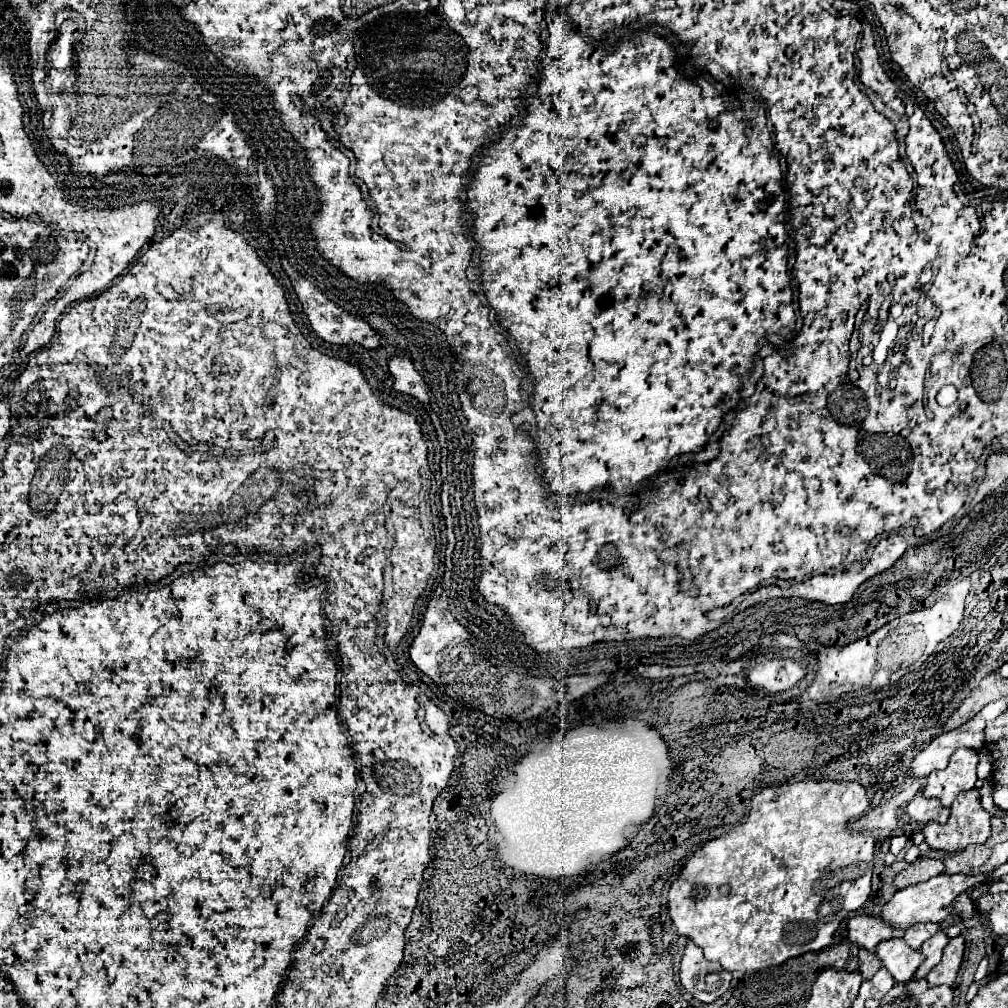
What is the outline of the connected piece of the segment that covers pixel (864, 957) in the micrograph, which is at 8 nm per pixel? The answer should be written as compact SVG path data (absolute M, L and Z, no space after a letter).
M859 949L859 971L863 975L863 979L871 979L877 971L879 971L879 957L875 957L875 951L867 951L867 949Z

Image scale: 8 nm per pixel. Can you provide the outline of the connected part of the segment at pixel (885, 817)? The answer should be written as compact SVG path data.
M916 780L907 789L887 800L883 805L871 809L861 819L851 823L853 831L873 831L873 829L895 829L897 827L897 809L910 802L924 784Z

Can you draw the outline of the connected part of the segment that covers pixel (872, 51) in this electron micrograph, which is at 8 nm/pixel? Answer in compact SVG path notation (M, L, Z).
M868 23L863 25L863 35L861 47L858 51L858 58L860 62L859 78L861 82L873 90L895 112L904 115L904 104L896 97L898 87L886 74L880 63L872 27Z

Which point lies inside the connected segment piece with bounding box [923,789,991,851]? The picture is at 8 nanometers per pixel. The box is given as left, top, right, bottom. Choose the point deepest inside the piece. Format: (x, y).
(969, 823)

